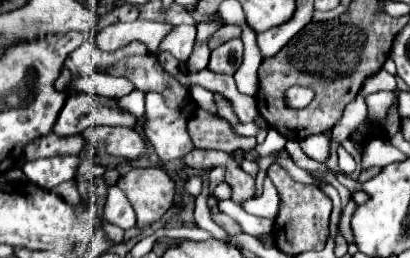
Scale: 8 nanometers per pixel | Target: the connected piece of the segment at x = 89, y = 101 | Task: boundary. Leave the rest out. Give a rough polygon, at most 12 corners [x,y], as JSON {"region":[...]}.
{"region":[[86,92],[66,98],[52,132],[82,134],[90,126],[136,128],[118,100]]}

